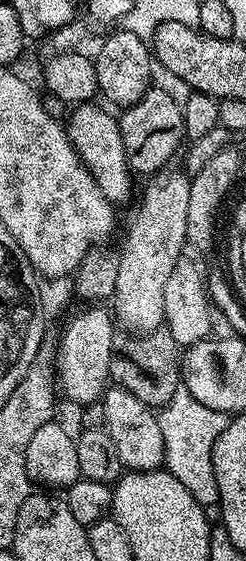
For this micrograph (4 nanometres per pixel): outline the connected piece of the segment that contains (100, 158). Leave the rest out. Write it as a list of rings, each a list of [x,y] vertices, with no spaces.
[[[82,103],[76,106],[68,114],[67,132],[70,143],[81,156],[81,163],[88,167],[93,178],[99,183],[99,191],[103,191],[109,201],[120,203],[132,195],[135,177],[123,151],[123,135],[118,118],[112,117],[108,113],[110,110],[105,109],[100,109],[97,103]]]

